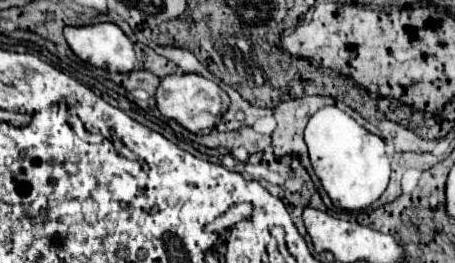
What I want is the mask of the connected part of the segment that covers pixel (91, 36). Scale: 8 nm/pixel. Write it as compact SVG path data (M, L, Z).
M113 23L65 27L65 39L81 61L95 67L117 73L129 73L135 67L133 43Z

